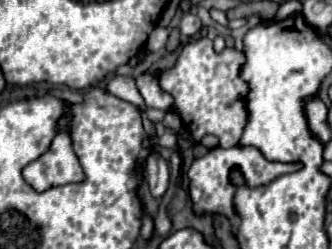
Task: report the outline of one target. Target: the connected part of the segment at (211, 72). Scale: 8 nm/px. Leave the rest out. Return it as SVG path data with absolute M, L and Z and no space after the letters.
M198 38L190 44L186 44L182 48L182 52L178 54L176 64L158 76L160 88L164 92L172 94L172 98L174 98L174 112L180 114L180 118L182 118L183 124L187 124L188 130L195 130L192 132L195 143L199 143L206 134L212 134L220 140L222 148L232 148L238 144L240 132L244 130L244 120L248 120L248 116L244 116L244 82L238 76L240 64L244 64L242 52L238 52L234 48L224 48L224 52L216 54L210 38Z

